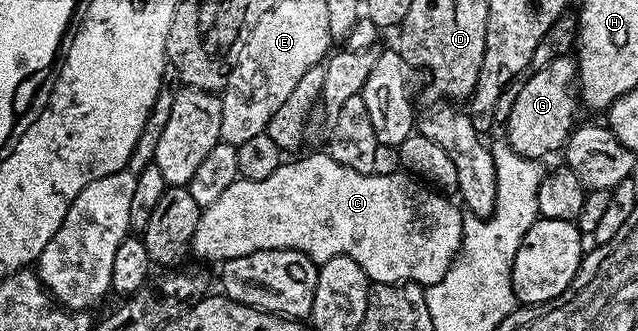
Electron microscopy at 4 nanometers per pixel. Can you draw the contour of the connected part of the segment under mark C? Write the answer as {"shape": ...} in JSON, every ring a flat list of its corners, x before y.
{"shape":[[324,151,321,152,315,153,314,156,305,156,302,160,293,160,290,164,289,161,283,162,277,167,275,174,270,174,269,177,262,180,242,180,239,178,235,182,231,182,231,186,227,186,226,192,219,198,215,198,215,202,211,202,211,206,201,209,199,226,195,228,191,245,192,255,194,257,197,255,201,260,224,262,231,258,243,258,243,254,255,254,259,250,286,248,287,250,299,250,303,254,307,254,312,260,317,261,318,265,326,264,328,260,336,256,355,258,355,262,359,262,359,266,363,266,363,270,369,275,373,284,407,284,412,282,428,286,439,282,439,278,443,278,443,274,447,274,447,270,457,259,457,251,461,248,462,209,456,203,453,205,448,200,450,198,448,195,426,186,420,179,414,178,404,171,399,170,395,174,387,174,386,176,356,173,355,170,340,165,335,158]]}

